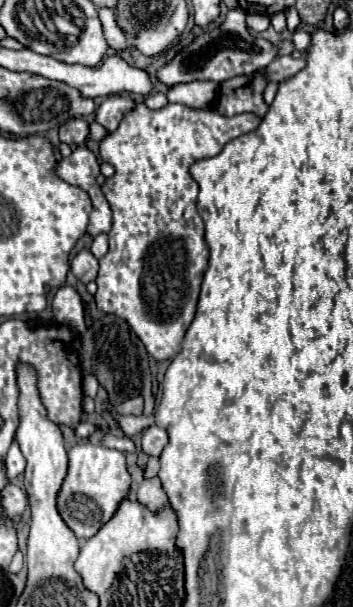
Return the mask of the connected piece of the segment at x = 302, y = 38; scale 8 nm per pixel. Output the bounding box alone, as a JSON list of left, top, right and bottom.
[294,29,310,55]

